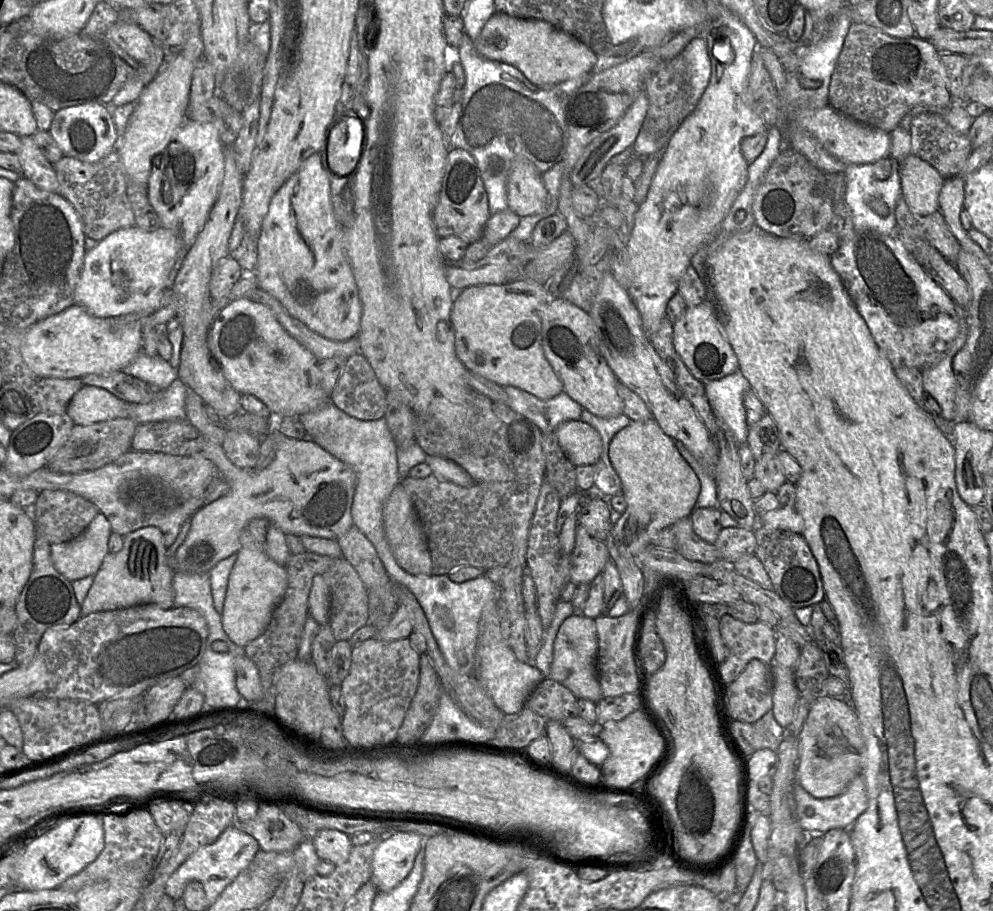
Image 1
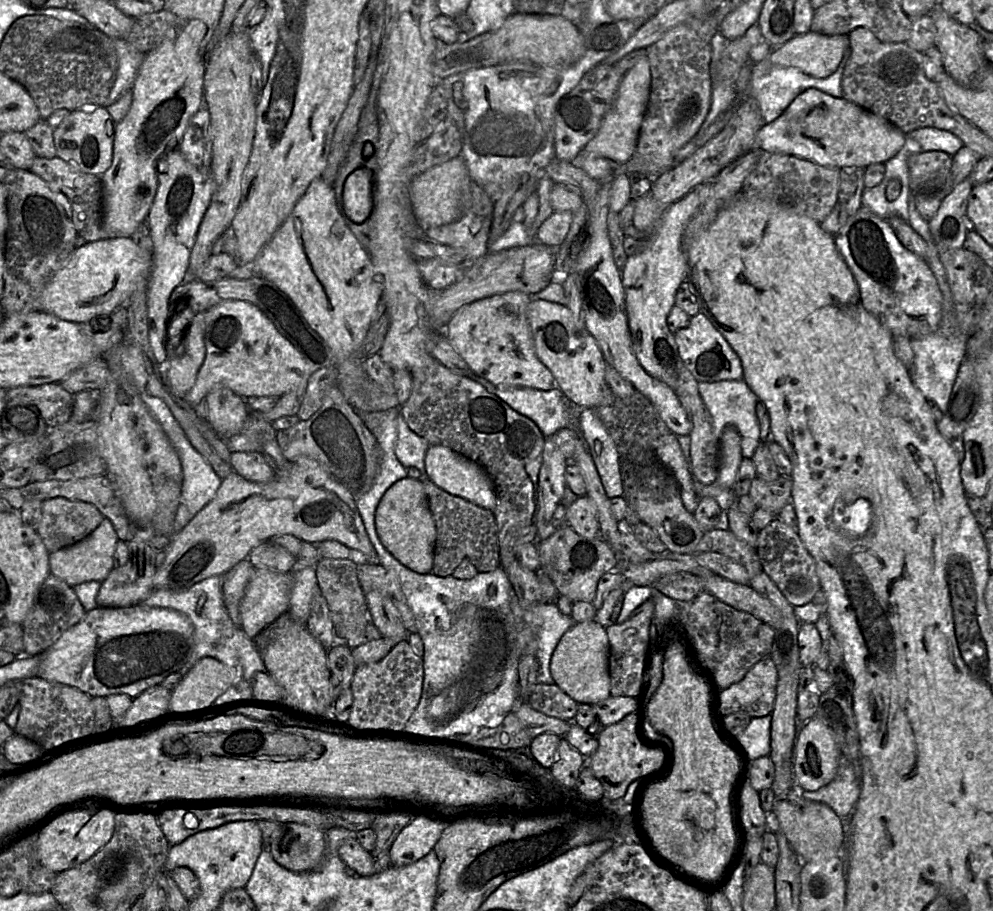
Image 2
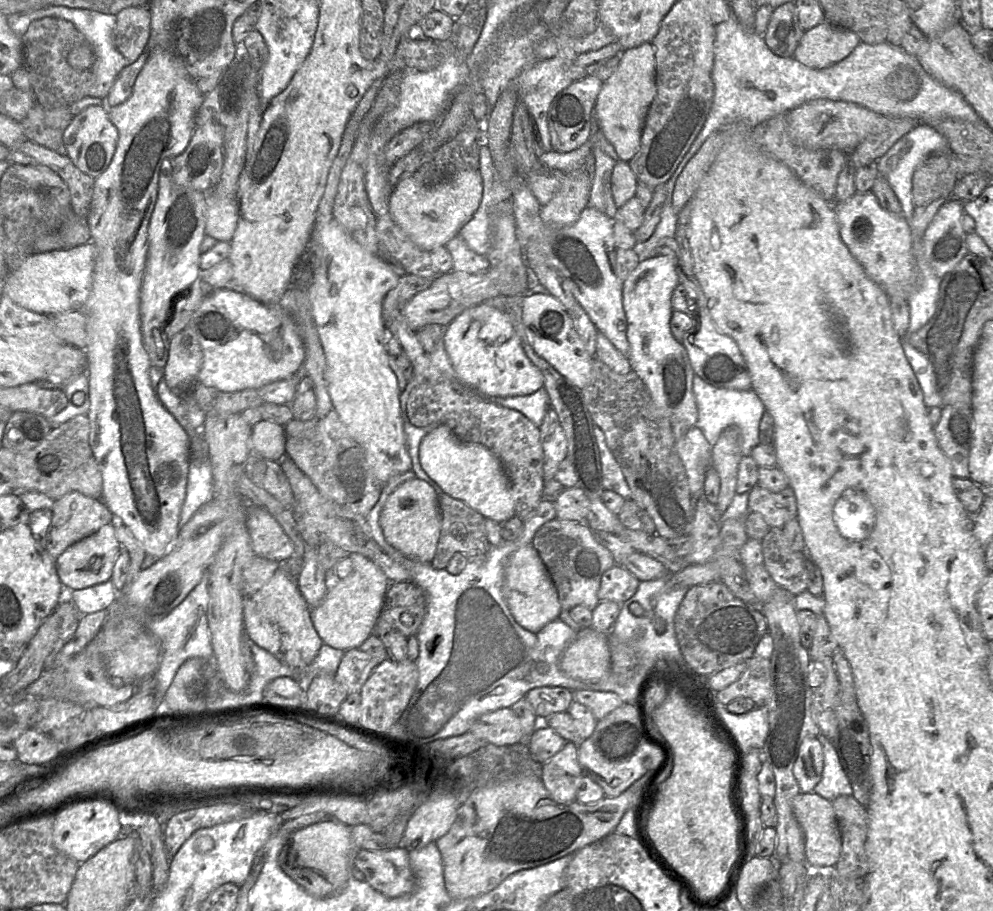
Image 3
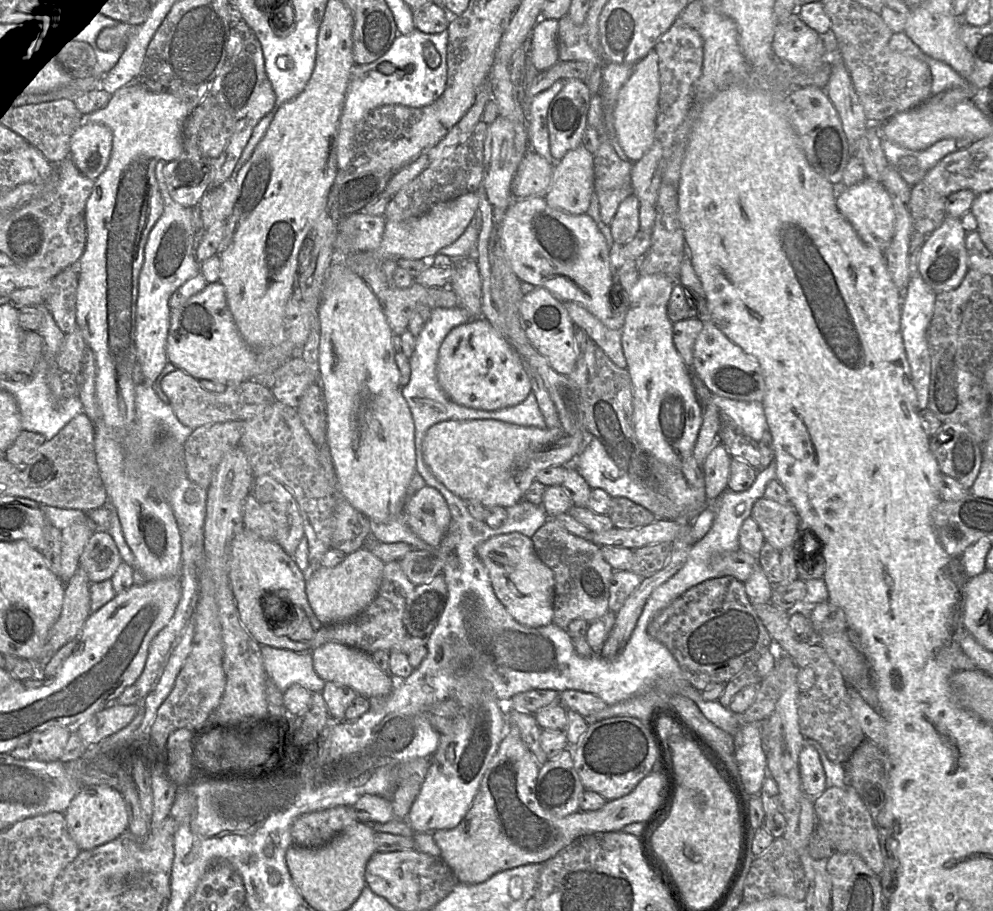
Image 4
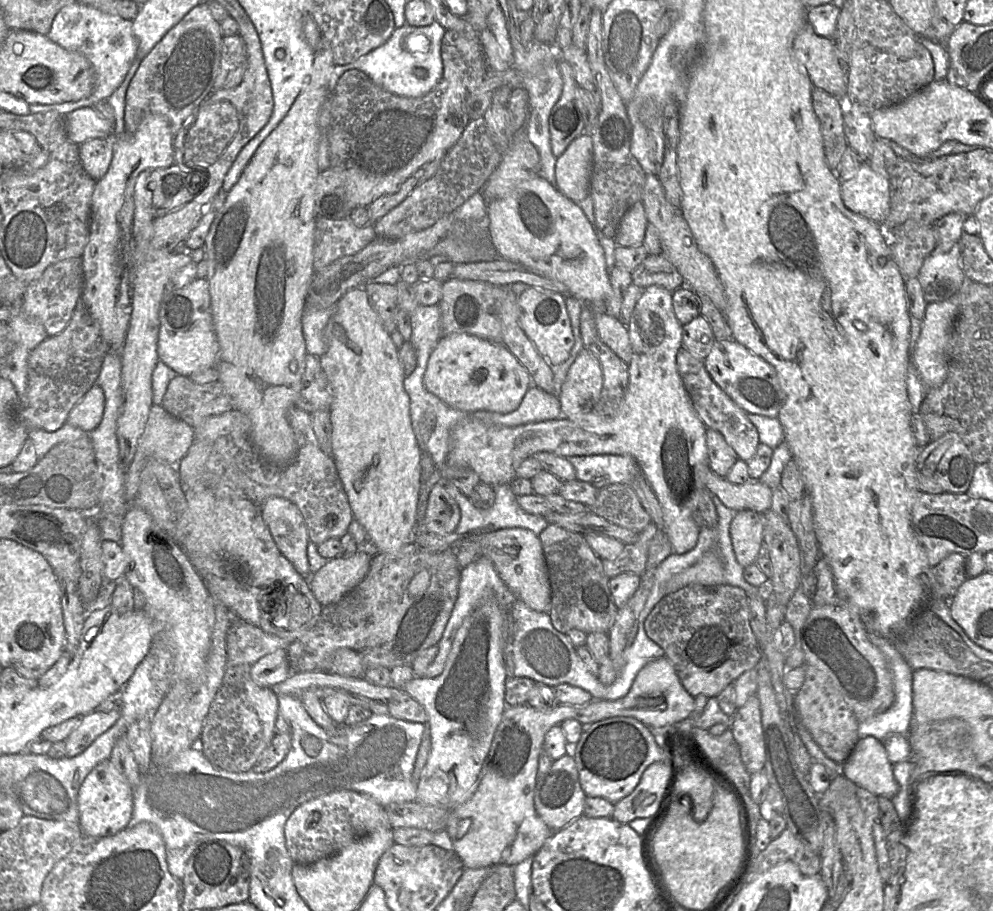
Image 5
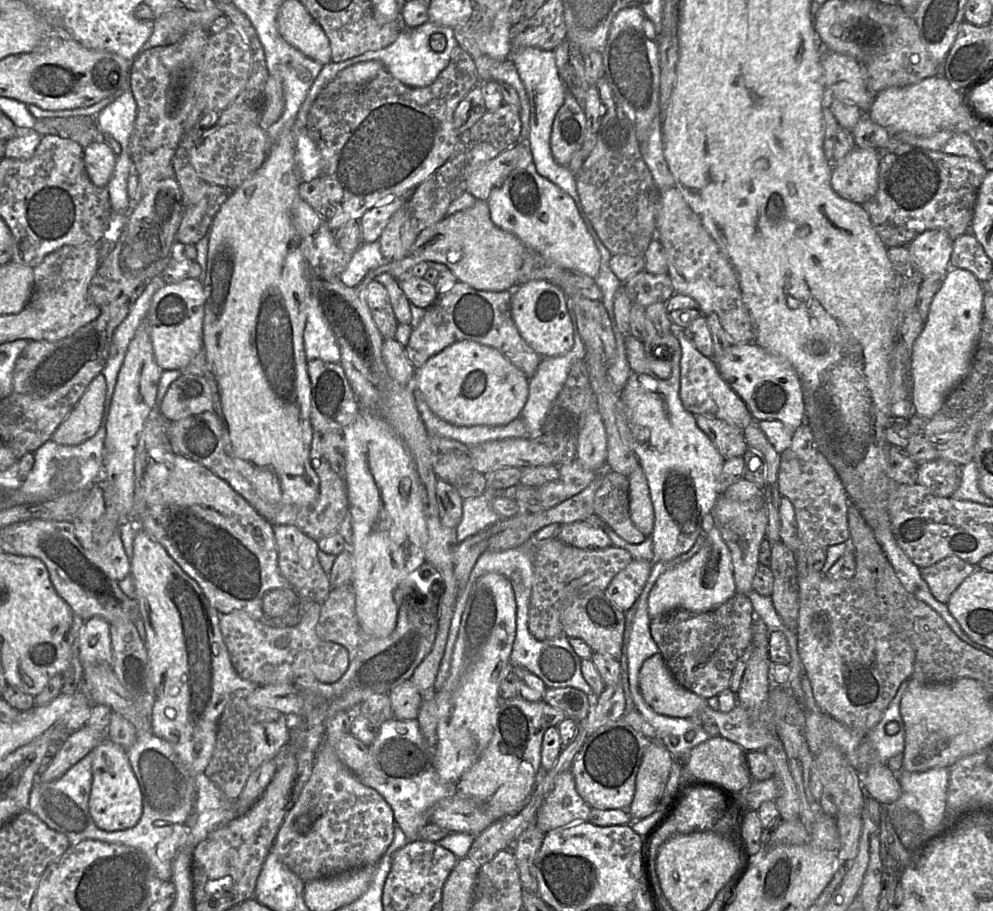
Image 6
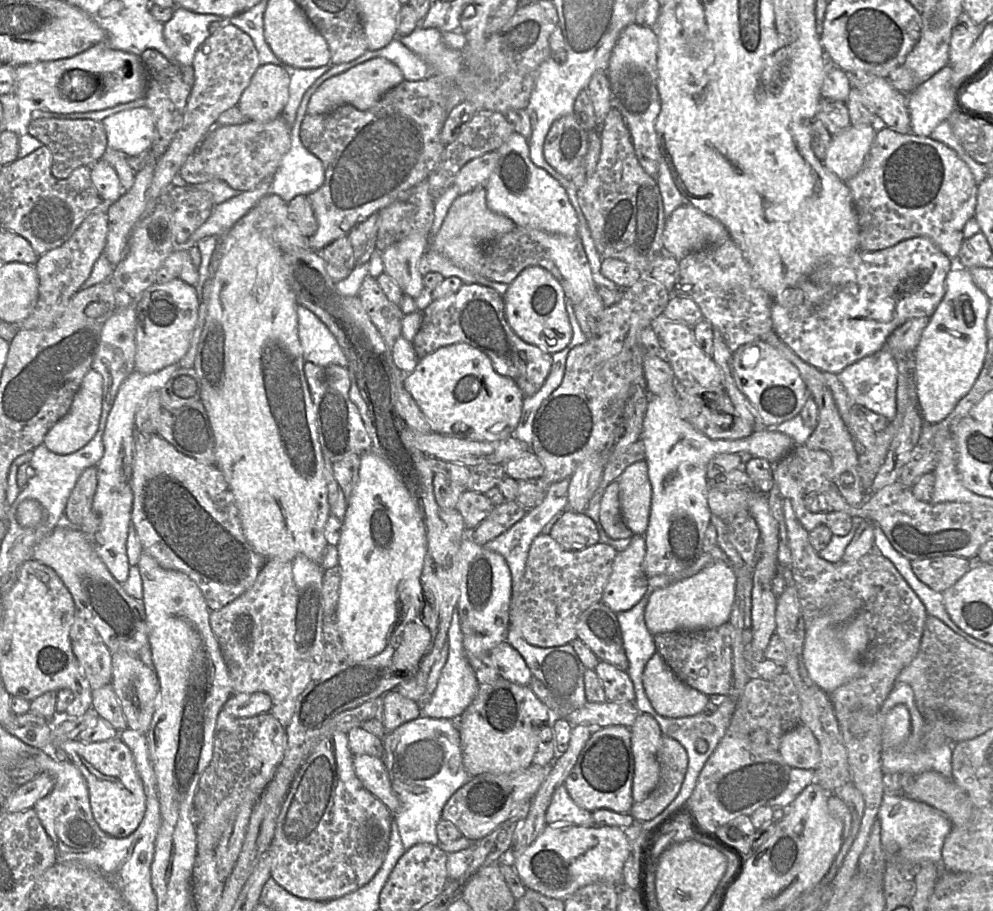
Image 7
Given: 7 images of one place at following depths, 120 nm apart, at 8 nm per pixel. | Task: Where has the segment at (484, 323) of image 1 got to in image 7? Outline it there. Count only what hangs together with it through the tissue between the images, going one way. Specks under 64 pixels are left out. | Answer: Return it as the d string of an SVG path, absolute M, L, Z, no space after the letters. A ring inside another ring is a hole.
M466 343L441 347L420 359L415 370L405 374L404 388L430 422L433 432L460 439L487 442L505 439L513 435L522 413L524 396L515 381L498 374L484 352Z

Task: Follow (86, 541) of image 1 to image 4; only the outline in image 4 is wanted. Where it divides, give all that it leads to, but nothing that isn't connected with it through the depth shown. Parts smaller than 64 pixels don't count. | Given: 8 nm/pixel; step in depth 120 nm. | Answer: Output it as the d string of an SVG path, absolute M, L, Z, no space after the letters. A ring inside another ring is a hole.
M104 531L95 532L87 541L79 560L91 584L111 580L122 563L118 548Z

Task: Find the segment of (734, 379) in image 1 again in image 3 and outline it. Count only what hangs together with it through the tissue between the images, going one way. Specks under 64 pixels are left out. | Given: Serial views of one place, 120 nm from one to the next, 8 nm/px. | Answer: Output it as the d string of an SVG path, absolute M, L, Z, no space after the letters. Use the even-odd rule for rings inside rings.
M700 377L693 379L693 393L698 410L697 427L699 427L711 447L713 447L720 434L729 426L736 425L742 433L742 457L750 456L759 445L760 422L766 408L758 395L752 390L729 390L716 388Z

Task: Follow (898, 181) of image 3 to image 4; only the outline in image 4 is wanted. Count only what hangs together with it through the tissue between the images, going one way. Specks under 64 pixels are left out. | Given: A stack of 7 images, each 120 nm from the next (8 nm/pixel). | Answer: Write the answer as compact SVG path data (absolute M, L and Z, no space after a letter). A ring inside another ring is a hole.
M882 138L883 152L889 162L911 186L921 182L928 171L958 148L954 138L942 139L925 150L915 151Z

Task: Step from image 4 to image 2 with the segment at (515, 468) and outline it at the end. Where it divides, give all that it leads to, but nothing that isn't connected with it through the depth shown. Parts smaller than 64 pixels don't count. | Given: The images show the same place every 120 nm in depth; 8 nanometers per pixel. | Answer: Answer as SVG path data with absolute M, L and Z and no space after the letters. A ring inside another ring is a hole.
M429 445L424 462L429 479L438 487L494 512L497 504L495 489L490 477L480 465L441 445Z

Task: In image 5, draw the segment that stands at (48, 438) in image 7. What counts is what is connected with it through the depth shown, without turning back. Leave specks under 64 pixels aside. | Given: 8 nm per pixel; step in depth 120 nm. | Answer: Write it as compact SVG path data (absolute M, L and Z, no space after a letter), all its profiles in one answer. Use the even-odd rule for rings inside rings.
M95 383L73 407L66 422L90 433L100 424L104 407L104 392Z

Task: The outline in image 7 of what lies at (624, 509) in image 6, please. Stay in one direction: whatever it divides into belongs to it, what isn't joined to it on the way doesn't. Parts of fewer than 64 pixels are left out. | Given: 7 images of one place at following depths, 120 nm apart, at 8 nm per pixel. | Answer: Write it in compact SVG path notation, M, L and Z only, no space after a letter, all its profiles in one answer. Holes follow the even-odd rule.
M618 481L611 482L604 491L600 504L600 522L612 539L631 539L634 536L623 519Z

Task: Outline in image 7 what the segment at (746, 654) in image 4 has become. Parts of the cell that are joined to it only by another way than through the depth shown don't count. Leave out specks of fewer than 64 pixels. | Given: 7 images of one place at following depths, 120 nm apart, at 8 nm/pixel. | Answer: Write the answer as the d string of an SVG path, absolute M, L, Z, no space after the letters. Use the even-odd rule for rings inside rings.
M729 621L709 629L671 631L653 635L659 653L687 685L711 695L728 695L733 690L732 642L736 628Z

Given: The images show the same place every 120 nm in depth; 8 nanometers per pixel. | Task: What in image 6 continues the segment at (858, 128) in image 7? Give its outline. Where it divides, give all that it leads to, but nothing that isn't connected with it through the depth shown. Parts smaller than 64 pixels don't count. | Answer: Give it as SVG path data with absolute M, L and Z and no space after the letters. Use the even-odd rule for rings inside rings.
M855 147L833 165L831 187L842 198L864 204L878 188L878 150Z

